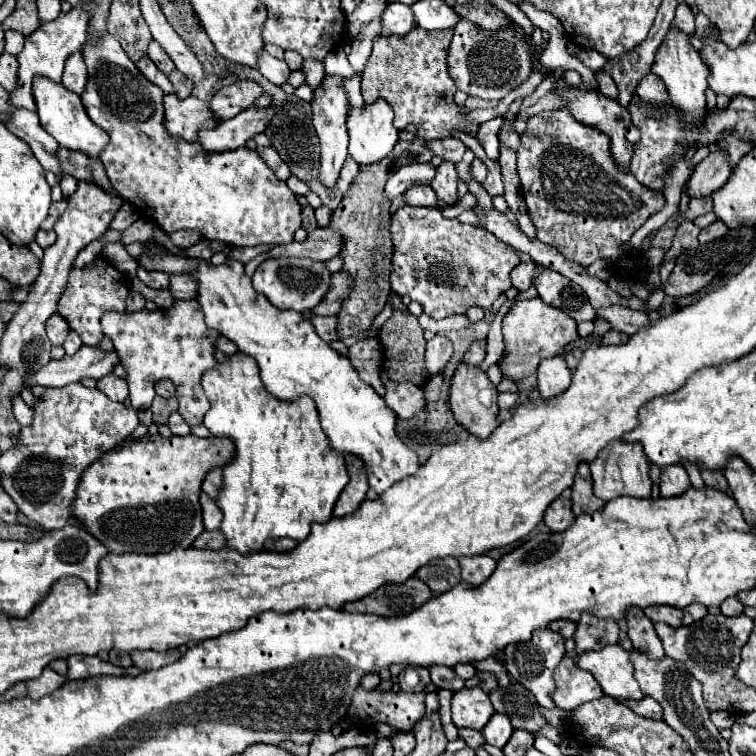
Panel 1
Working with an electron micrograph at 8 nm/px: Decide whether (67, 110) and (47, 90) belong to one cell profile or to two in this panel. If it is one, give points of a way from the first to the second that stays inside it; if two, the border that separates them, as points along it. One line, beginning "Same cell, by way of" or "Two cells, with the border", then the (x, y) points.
Same cell, by way of (56, 102)

